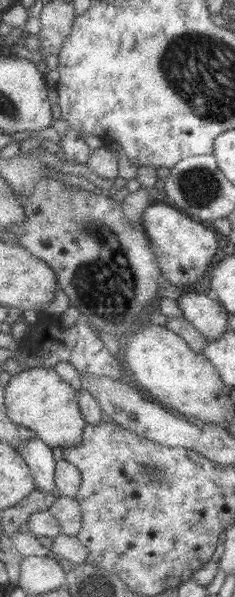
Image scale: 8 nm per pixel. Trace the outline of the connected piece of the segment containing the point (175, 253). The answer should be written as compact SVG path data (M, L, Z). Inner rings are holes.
M155 201L143 213L142 226L148 234L155 256L163 274L163 283L167 291L176 293L177 288L190 288L199 282L207 272L210 264L218 258L219 240L213 230L203 226L200 220L192 218L180 209ZM169 282L173 288L169 288Z

